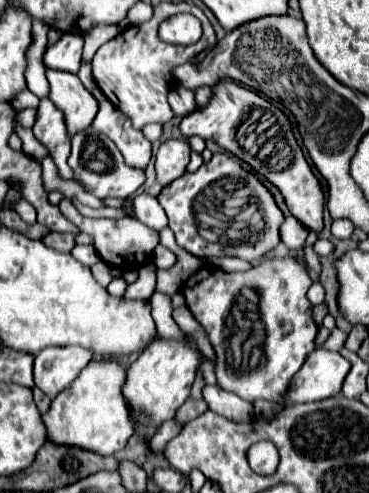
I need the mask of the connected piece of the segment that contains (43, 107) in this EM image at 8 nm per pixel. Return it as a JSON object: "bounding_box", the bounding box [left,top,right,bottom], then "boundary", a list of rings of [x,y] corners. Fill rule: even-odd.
{"bounding_box":[32,98,72,180],"boundary":[[[48,98],[40,100],[38,104],[38,114],[32,132],[50,150],[52,160],[60,170],[60,176],[66,180],[72,178],[72,170],[66,164],[70,154],[70,136],[66,134],[64,116],[60,114],[60,110],[56,110],[56,106]]]}

